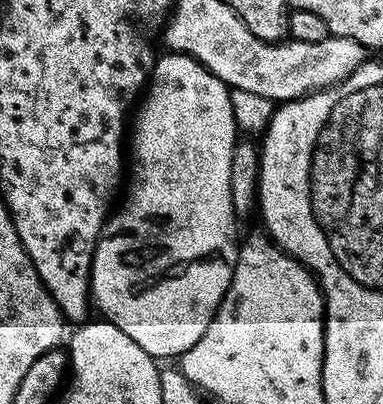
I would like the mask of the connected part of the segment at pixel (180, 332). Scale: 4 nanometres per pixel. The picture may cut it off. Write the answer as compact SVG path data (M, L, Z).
M168 52L161 60L159 57L153 63L152 75L139 104L140 113L136 116L136 177L128 184L128 197L125 198L124 205L117 212L115 209L104 221L104 228L100 231L100 237L96 239L96 248L92 252L90 296L95 307L96 304L100 307L99 315L108 323L118 326L122 334L134 338L134 342L138 342L138 346L142 346L146 354L153 358L161 358L160 356L179 358L195 346L198 338L202 338L202 334L206 334L206 326L210 326L234 274L238 251L238 239L236 240L238 217L230 198L230 162L238 139L238 129L228 85L222 83L214 74L210 74L210 70L206 70L206 66L199 64L194 57L183 56L180 52Z

